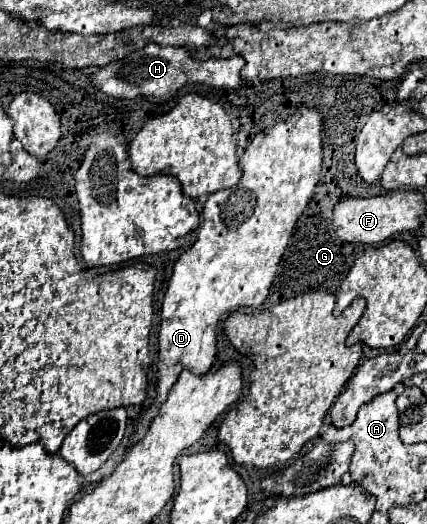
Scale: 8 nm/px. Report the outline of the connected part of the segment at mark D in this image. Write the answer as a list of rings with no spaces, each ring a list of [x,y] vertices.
[[[298,106],[288,118],[276,122],[274,126],[262,130],[254,136],[250,146],[240,158],[240,166],[244,170],[242,180],[230,188],[220,190],[208,196],[202,210],[202,224],[198,228],[198,238],[194,244],[178,258],[174,264],[174,274],[170,278],[168,290],[162,302],[162,322],[160,322],[160,336],[158,336],[158,394],[154,404],[148,408],[144,420],[138,424],[132,442],[142,440],[148,430],[150,420],[156,416],[160,404],[166,402],[166,396],[172,384],[178,380],[182,368],[192,370],[194,374],[204,374],[214,364],[214,336],[218,330],[220,320],[242,306],[260,306],[272,286],[276,276],[280,258],[288,246],[292,230],[296,226],[298,216],[304,212],[308,202],[314,196],[316,184],[322,172],[322,144],[320,144],[320,130],[322,130],[322,114],[316,108]]]

